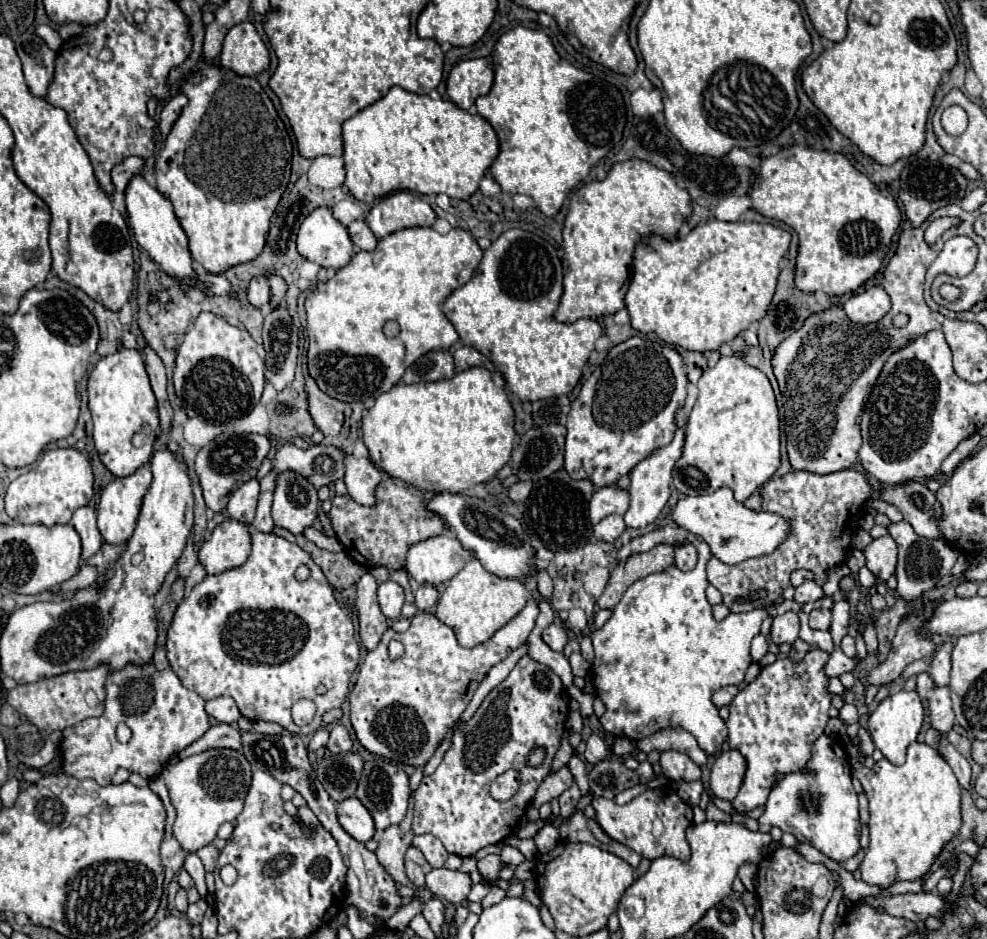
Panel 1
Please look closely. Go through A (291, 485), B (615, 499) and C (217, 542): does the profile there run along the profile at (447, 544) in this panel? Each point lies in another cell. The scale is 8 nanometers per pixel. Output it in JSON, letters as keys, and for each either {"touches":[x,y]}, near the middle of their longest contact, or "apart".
{"A":"apart","B":"apart","C":"apart"}

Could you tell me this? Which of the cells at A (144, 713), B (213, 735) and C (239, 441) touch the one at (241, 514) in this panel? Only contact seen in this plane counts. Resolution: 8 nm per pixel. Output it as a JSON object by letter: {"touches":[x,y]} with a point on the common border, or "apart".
{"A":"apart","B":"apart","C":{"touches":[234,491]}}

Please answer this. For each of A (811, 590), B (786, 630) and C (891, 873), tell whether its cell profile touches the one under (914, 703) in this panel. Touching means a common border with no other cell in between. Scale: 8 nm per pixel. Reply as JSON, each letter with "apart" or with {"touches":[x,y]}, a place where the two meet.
{"A":"apart","B":"apart","C":{"touches":[905,755]}}

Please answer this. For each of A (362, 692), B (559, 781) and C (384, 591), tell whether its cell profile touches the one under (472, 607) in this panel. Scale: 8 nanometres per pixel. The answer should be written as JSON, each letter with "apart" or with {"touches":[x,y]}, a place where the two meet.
{"A":{"touches":[482,642]},"B":"apart","C":"apart"}

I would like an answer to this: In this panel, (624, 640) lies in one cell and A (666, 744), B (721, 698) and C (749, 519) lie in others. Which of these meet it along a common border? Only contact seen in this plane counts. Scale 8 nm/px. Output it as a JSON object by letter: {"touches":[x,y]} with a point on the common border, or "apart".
{"A":{"touches":[681,728]},"B":{"touches":[717,690]},"C":{"touches":[708,545]}}

